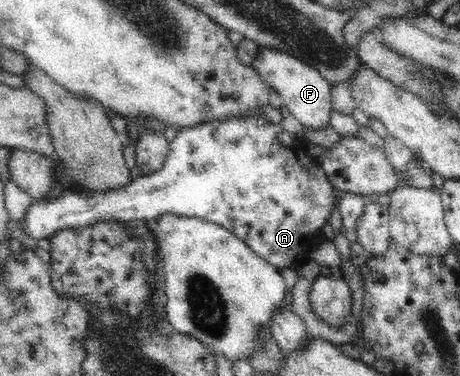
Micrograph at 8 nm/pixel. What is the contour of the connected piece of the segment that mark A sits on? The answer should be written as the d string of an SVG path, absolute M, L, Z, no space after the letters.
M230 117L179 131L169 143L164 165L154 173L130 181L129 186L92 195L83 195L74 188L64 190L64 195L52 203L34 201L20 224L25 233L39 240L52 237L60 229L82 229L96 225L98 221L155 221L166 214L196 217L229 230L246 243L254 254L279 270L299 268L310 258L310 251L322 239L322 229L330 221L332 209L338 209L338 199L328 178L320 167L320 161L316 163L314 158L310 158L305 146L297 138L290 137L281 124L272 123L264 117Z

